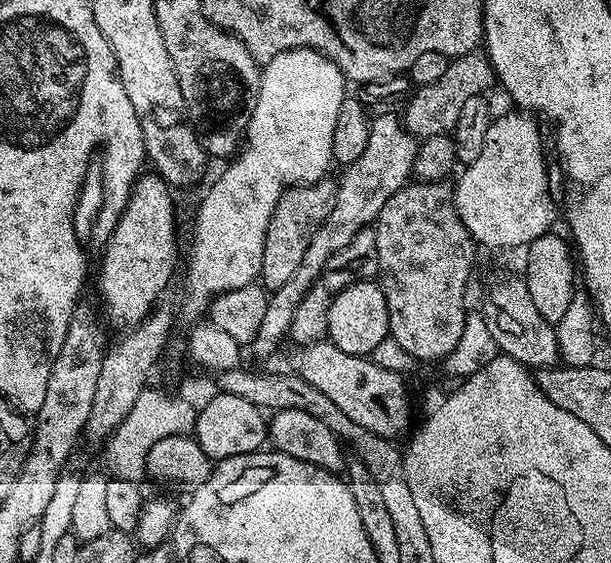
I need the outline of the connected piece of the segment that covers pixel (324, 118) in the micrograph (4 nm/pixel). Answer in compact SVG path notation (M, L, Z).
M290 49L283 51L271 61L262 66L259 74L259 94L257 103L253 107L253 115L249 119L249 127L245 134L245 140L237 154L230 162L231 165L211 186L207 189L207 194L203 197L203 202L199 205L199 215L195 219L195 243L191 251L191 262L187 265L187 286L183 289L183 313L188 317L188 322L195 323L200 320L199 317L208 312L211 307L211 300L217 294L225 291L233 291L237 287L254 285L260 280L259 272L261 271L261 255L265 255L265 235L269 227L269 219L277 207L277 203L283 198L284 193L289 189L313 185L317 181L324 180L328 176L327 168L333 165L331 152L333 151L333 127L337 124L337 111L341 111L341 103L345 94L348 92L349 85L345 80L343 72L333 63L326 55L319 52L318 49Z

